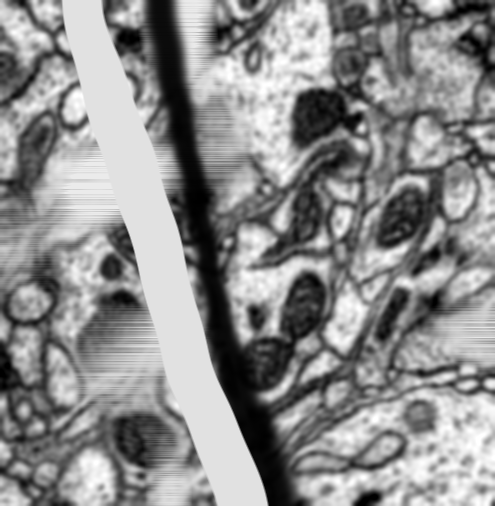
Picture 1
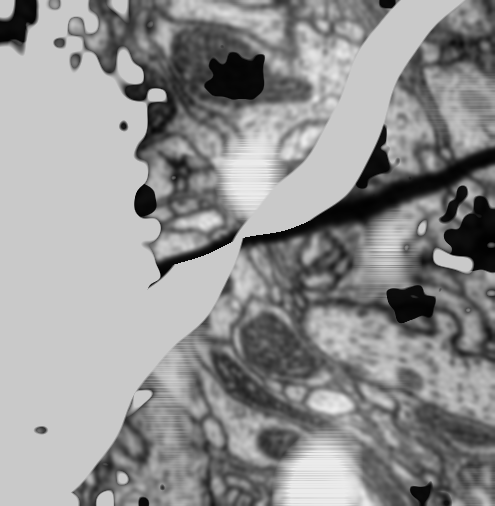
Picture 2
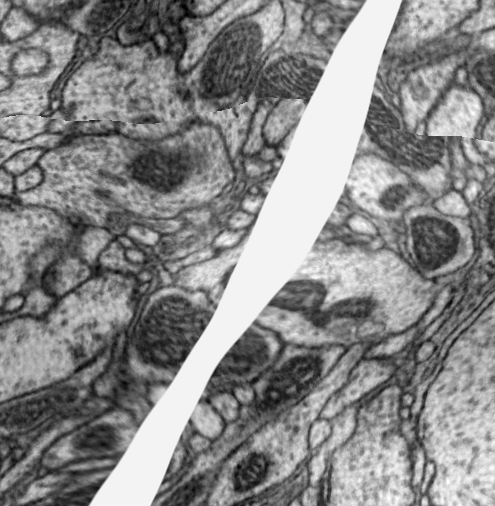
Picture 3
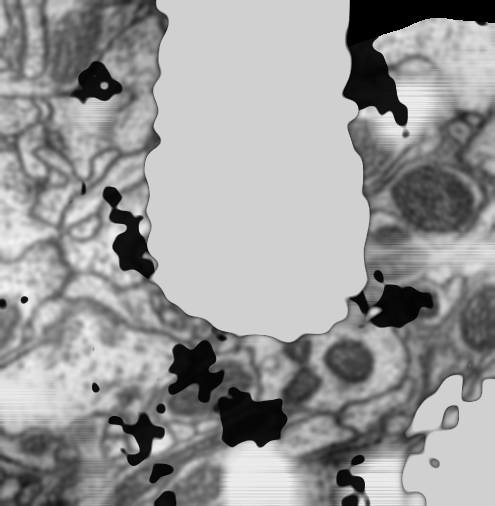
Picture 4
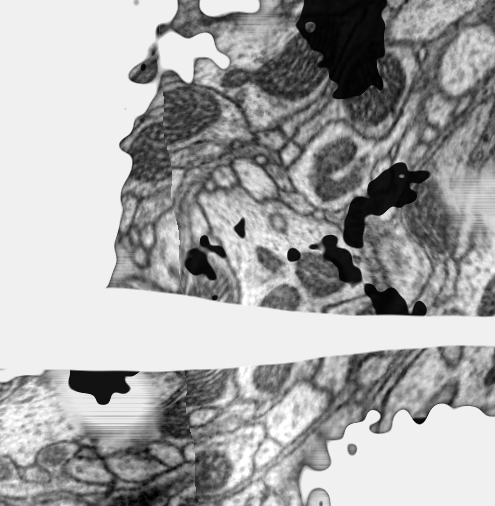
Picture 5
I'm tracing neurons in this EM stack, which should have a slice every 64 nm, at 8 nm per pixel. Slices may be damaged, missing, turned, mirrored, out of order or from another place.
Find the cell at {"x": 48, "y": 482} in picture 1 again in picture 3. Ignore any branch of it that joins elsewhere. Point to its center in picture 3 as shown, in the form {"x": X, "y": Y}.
{"x": 323, "y": 23}

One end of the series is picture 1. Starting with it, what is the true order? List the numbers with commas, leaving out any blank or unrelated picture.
1, 5, 4, 2, 3

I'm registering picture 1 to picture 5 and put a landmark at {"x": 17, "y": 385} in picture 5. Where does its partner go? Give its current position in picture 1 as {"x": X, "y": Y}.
{"x": 254, "y": 32}

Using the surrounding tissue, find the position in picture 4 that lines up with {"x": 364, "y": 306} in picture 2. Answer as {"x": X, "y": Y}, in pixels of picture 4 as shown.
{"x": 137, "y": 334}

